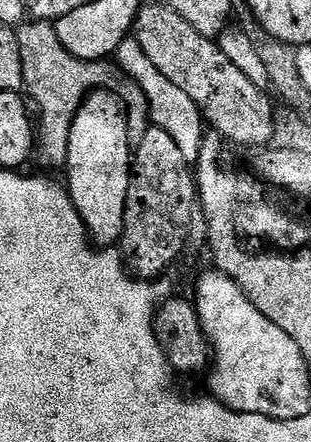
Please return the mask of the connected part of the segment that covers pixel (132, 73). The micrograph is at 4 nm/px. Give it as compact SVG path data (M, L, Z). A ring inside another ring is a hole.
M129 36L119 45L117 66L122 73L123 70L127 73L126 77L130 81L138 84L145 92L147 108L151 112L151 125L161 128L161 132L166 132L172 137L187 162L198 163L205 137L205 123L203 113L199 111L197 104L193 104L193 100L189 100L188 94L181 92L177 84L172 84L168 78L161 76L161 72L157 72L153 60L145 56L145 48L137 44L134 36Z

